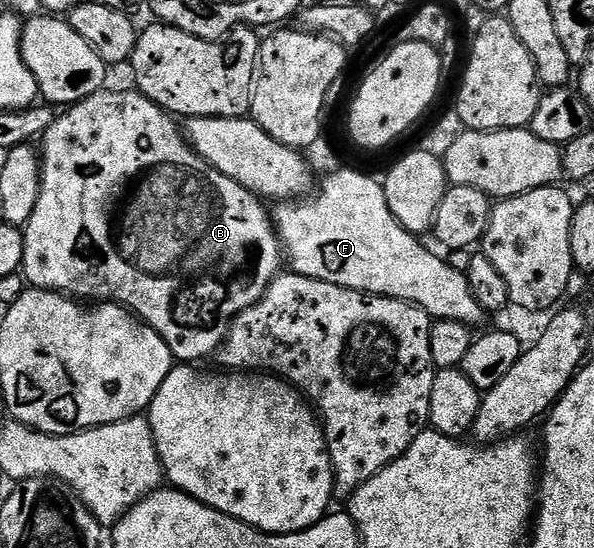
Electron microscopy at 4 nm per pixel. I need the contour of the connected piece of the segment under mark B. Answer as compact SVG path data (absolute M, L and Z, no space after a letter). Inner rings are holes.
M105 88L67 107L42 136L43 142L38 204L34 204L34 216L30 216L28 223L22 227L22 273L27 285L37 290L55 290L65 296L91 300L96 304L115 302L127 308L141 322L160 333L162 340L166 340L166 344L172 349L173 359L181 363L196 364L199 363L199 358L206 357L211 350L212 353L219 351L224 339L228 337L228 327L232 319L243 310L249 310L282 270L280 235L276 233L270 210L264 207L267 205L242 184L230 180L230 176L222 176L222 172L199 158L184 138L177 119L160 106L155 106L147 96L135 88Z

